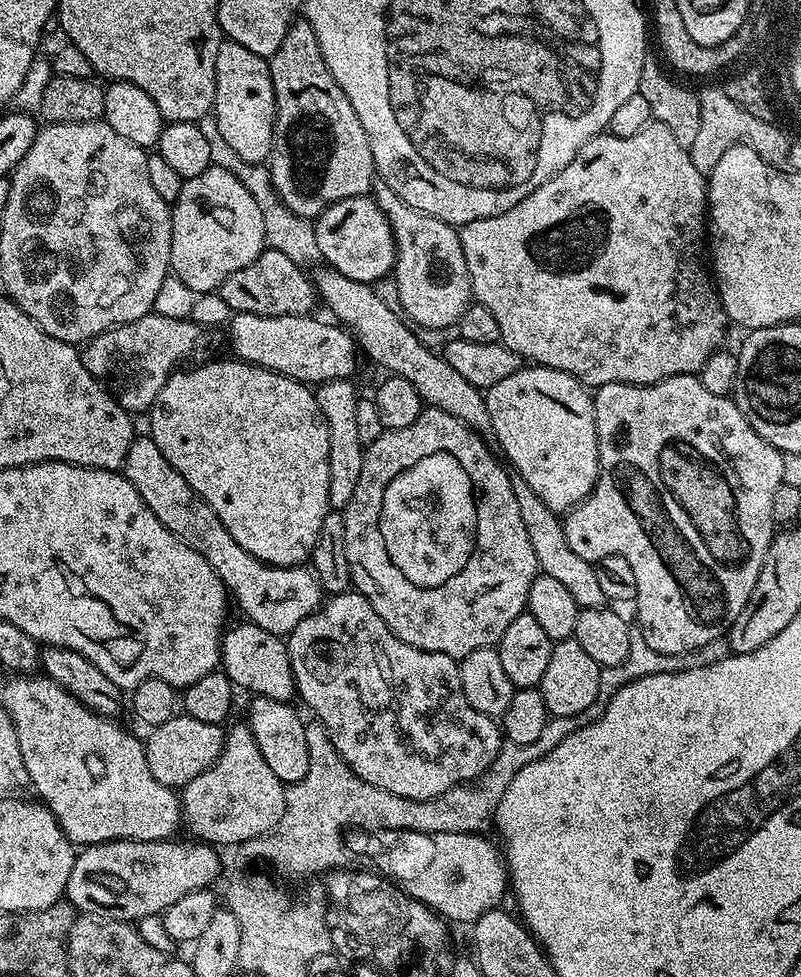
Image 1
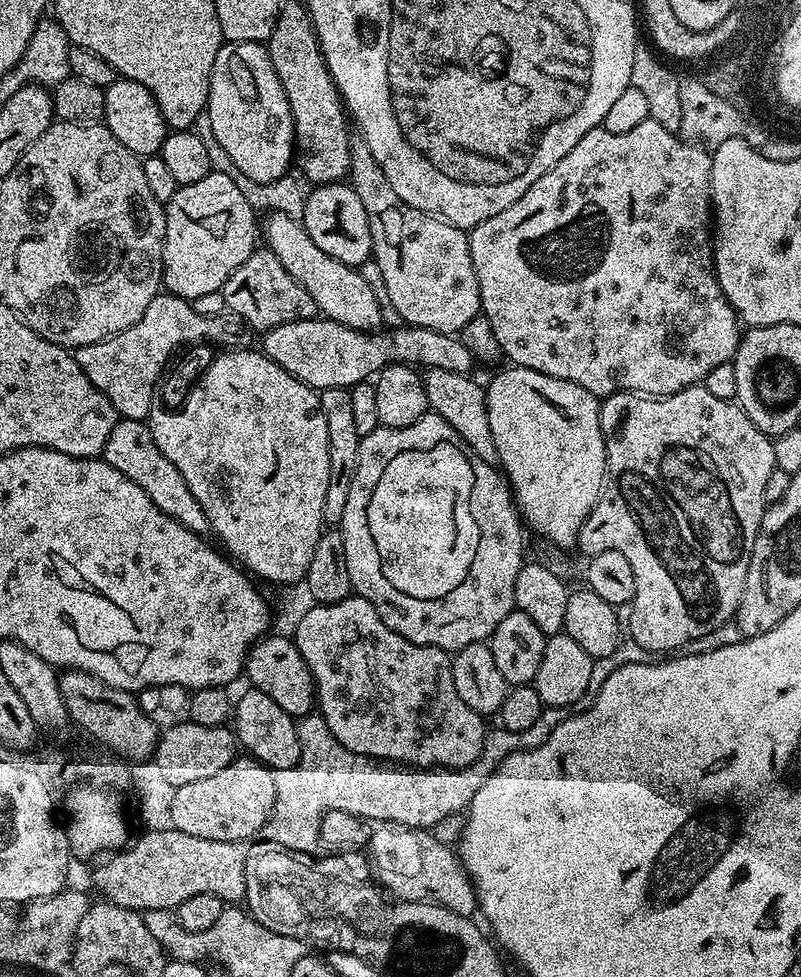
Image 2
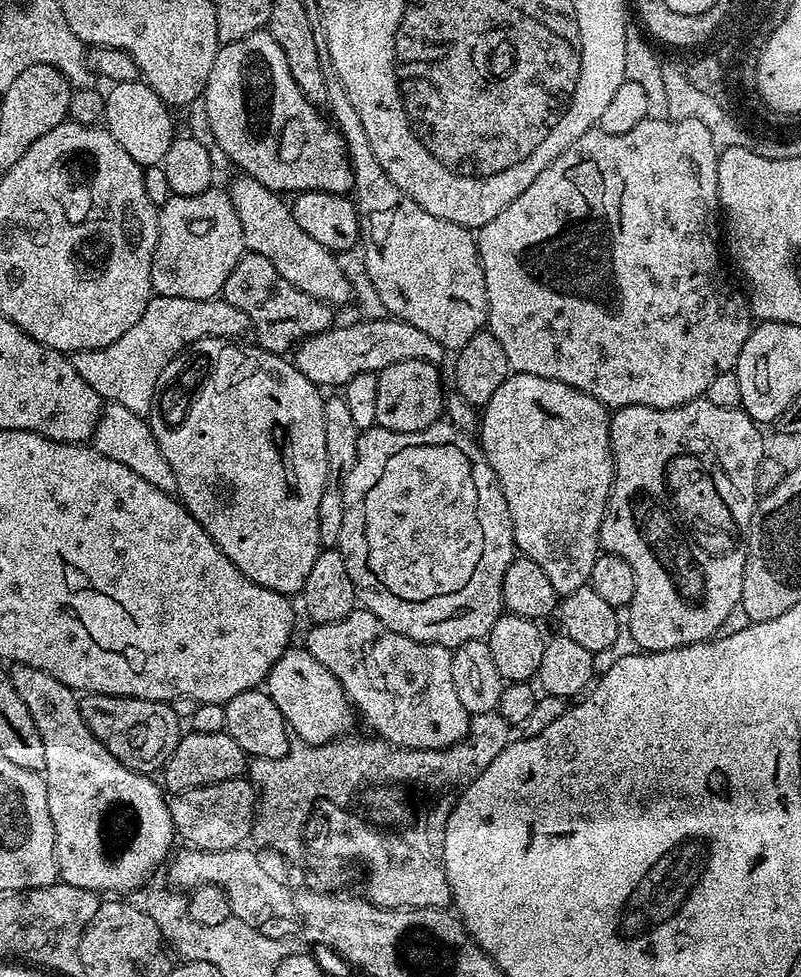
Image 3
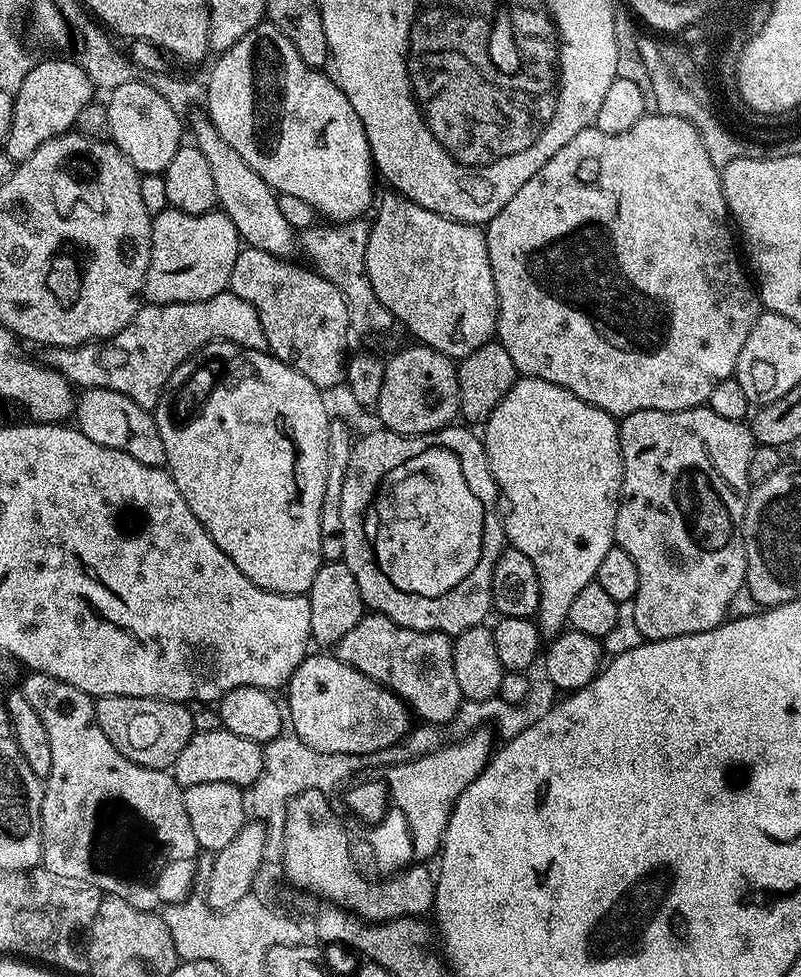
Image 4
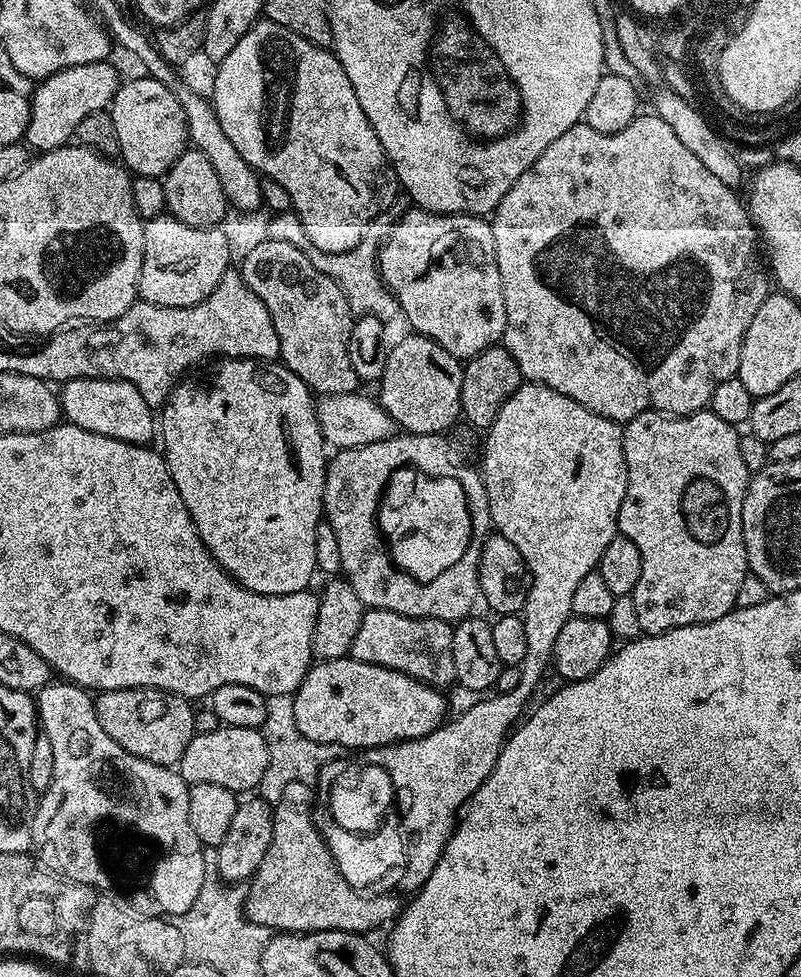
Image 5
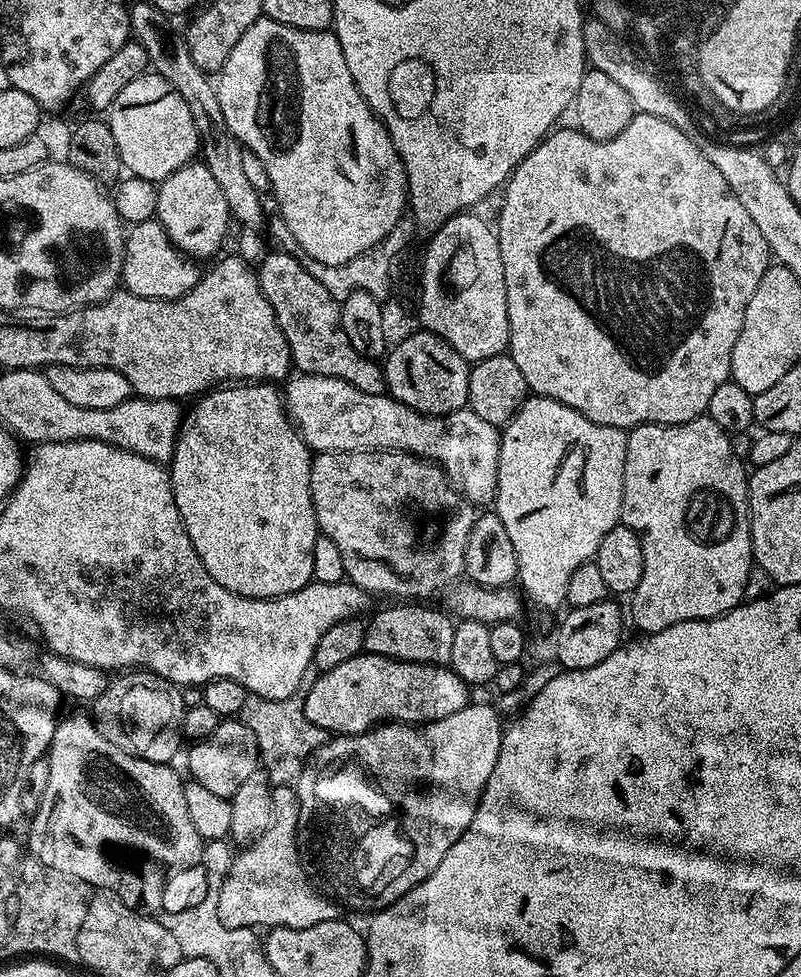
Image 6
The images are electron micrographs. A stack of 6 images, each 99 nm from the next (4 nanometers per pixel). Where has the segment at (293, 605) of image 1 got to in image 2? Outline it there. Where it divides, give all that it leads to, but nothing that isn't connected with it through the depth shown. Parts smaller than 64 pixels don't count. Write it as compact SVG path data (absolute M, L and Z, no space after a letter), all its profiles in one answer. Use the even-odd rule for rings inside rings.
M117 419L114 430L110 430L110 438L106 440L102 458L107 464L114 466L114 470L126 474L126 478L142 486L142 490L150 494L154 504L164 514L174 518L191 532L204 534L209 531L208 519L202 506L198 506L198 498L190 494L190 486L186 486L182 474L178 474L178 466L174 466L174 462L170 462L170 458L166 458L162 450L158 450L145 421Z

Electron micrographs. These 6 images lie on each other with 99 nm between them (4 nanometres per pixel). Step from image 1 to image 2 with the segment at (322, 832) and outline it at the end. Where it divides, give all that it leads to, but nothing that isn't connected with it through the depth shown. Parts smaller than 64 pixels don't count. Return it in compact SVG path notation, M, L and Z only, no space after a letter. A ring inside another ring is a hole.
M545 707L538 722L534 722L534 726L530 726L530 730L511 732L499 726L493 727L493 732L491 729L485 735L484 749L480 751L478 759L465 768L385 766L383 763L372 760L369 756L359 756L346 750L346 746L342 746L342 742L338 742L338 738L334 738L334 734L330 734L328 728L318 727L317 724L318 729L316 729L316 724L312 718L297 719L296 729L298 729L298 742L300 743L300 761L293 768L273 771L276 801L271 818L264 823L263 839L270 842L282 842L283 845L291 846L292 849L311 848L316 833L322 830L320 815L323 812L345 812L348 816L361 816L364 820L376 820L372 822L394 824L409 830L435 829L435 824L450 819L455 812L463 813L467 809L474 794L478 794L478 790L486 782L486 778L490 778L490 774L494 774L494 770L500 765L501 760L507 758L512 752L542 746L542 742L546 742L546 738L550 738L553 730L562 722L566 722L568 715L569 713L563 708Z

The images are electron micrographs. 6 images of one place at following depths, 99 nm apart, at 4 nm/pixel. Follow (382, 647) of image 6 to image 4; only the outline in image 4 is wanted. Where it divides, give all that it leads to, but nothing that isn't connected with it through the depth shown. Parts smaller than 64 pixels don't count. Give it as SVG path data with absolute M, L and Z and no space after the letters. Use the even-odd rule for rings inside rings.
M365 614L358 626L334 645L334 655L396 693L425 725L447 726L462 703L458 678L454 678L453 643L453 637L444 632L410 630L385 616Z

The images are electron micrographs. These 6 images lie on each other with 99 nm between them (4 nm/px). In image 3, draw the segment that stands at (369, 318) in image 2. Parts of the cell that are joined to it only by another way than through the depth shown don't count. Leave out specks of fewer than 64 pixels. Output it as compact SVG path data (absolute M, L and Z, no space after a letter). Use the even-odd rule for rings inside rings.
M240 174L237 177L232 188L227 189L227 194L232 200L234 214L238 214L238 222L242 222L245 249L262 254L262 258L267 258L270 266L274 266L274 270L278 270L286 282L303 293L332 306L349 303L352 291L346 274L342 274L342 268L336 261L337 253L314 242L314 238L310 238L310 234L306 234L306 230L294 222L292 209L283 195L270 191L252 176Z

